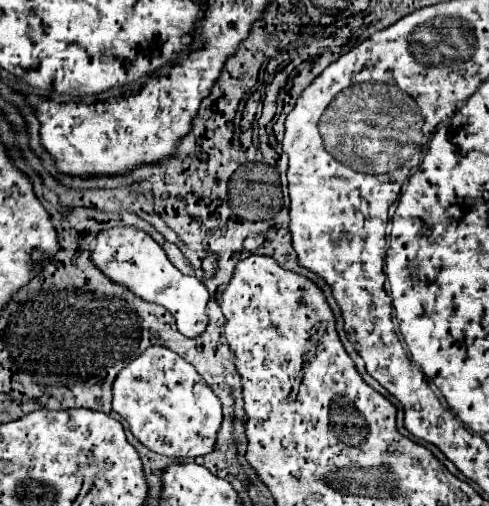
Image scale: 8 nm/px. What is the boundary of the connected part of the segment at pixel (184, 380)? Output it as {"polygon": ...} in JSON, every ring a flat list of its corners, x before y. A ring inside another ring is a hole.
{"polygon":[[150,346,136,360,132,360,114,380,112,409,130,426,130,432,152,452,174,458,204,456,214,448,216,432,222,424,222,406,210,386,200,378,192,364,168,350,166,346]]}

